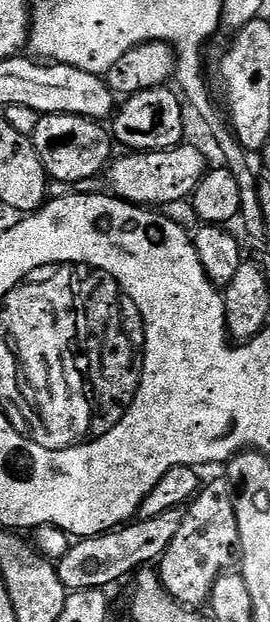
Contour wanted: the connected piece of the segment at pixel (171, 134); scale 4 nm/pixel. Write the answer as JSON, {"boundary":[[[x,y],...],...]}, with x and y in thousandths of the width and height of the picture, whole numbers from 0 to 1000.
{"boundary":[[[604,137],[604,138],[574,138],[570,141],[556,141],[552,145],[519,145],[511,146],[507,151],[470,153],[470,156],[463,156],[456,162],[441,166],[437,175],[426,178],[426,182],[419,182],[407,191],[407,214],[419,223],[426,223],[433,230],[441,230],[441,233],[448,228],[452,233],[474,235],[459,238],[470,238],[478,243],[489,243],[489,244],[559,244],[570,241],[641,241],[644,236],[670,233],[670,230],[685,227],[681,177],[689,183],[689,170],[685,170],[685,166],[674,162],[670,153],[656,150],[648,143],[637,143],[641,146],[622,143],[637,143],[637,141],[626,141],[619,137]]]}

